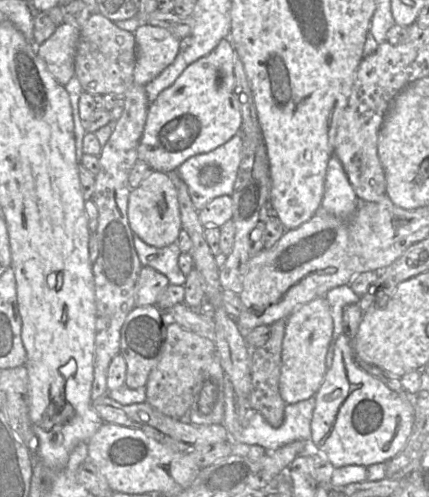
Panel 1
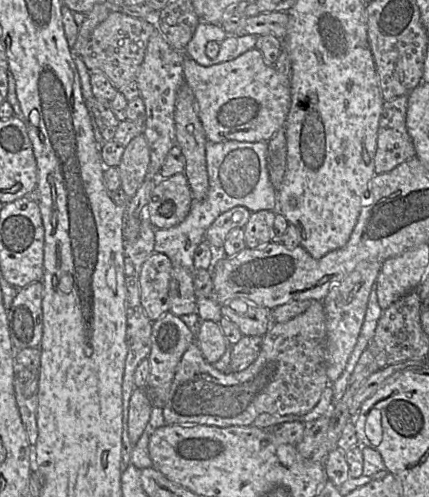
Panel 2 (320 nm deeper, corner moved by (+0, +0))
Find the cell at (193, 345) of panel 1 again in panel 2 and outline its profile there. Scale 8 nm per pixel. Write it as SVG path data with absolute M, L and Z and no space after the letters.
M311 301L302 314L283 323L274 323L263 336L257 359L245 370L223 373L208 363L196 342L183 354L162 408L167 425L200 424L217 427L250 426L262 413L273 415L304 415L312 410L330 382L326 373L325 353L327 331L325 311L321 301Z

